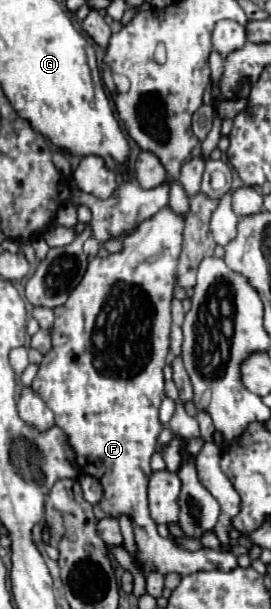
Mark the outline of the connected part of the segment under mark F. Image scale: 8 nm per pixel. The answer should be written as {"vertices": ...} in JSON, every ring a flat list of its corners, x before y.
{"vertices":[[165,207,153,219,143,221,135,229,135,233,123,239,121,253,109,255,105,259,95,257,89,263,83,281,71,291,67,303,55,309,55,325,51,329,53,347,49,353,45,353,43,361,39,363,39,371,31,383,31,387,45,399,49,409,55,413,55,425,67,433,69,443,77,455,79,469,83,473,103,471,103,475,99,475,99,481,103,485,103,501,99,503,101,509,111,517,119,517,121,513,129,515,143,571,159,571,161,575,189,575,209,569,231,571,237,567,237,559,233,553,215,551,209,547,189,551,181,547,175,539,161,537,147,507,147,483,153,473,149,467,149,459,157,451,157,435,163,429,159,421,159,405,165,397,163,367,169,355,173,275,181,251,181,233,183,217,175,215,169,207]]}

